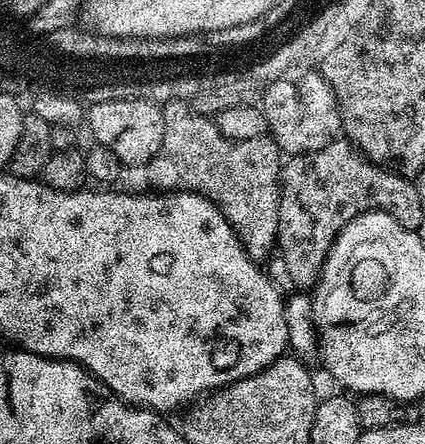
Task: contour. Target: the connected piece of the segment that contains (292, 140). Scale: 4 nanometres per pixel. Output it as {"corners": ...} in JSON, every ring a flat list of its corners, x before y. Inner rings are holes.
{"corners":[[313,67,299,69,291,77,284,76,268,82,260,106,266,118,269,138,291,156,307,155,316,149,324,149,324,145,339,138,342,131,338,99,328,81,324,81,322,74]]}

